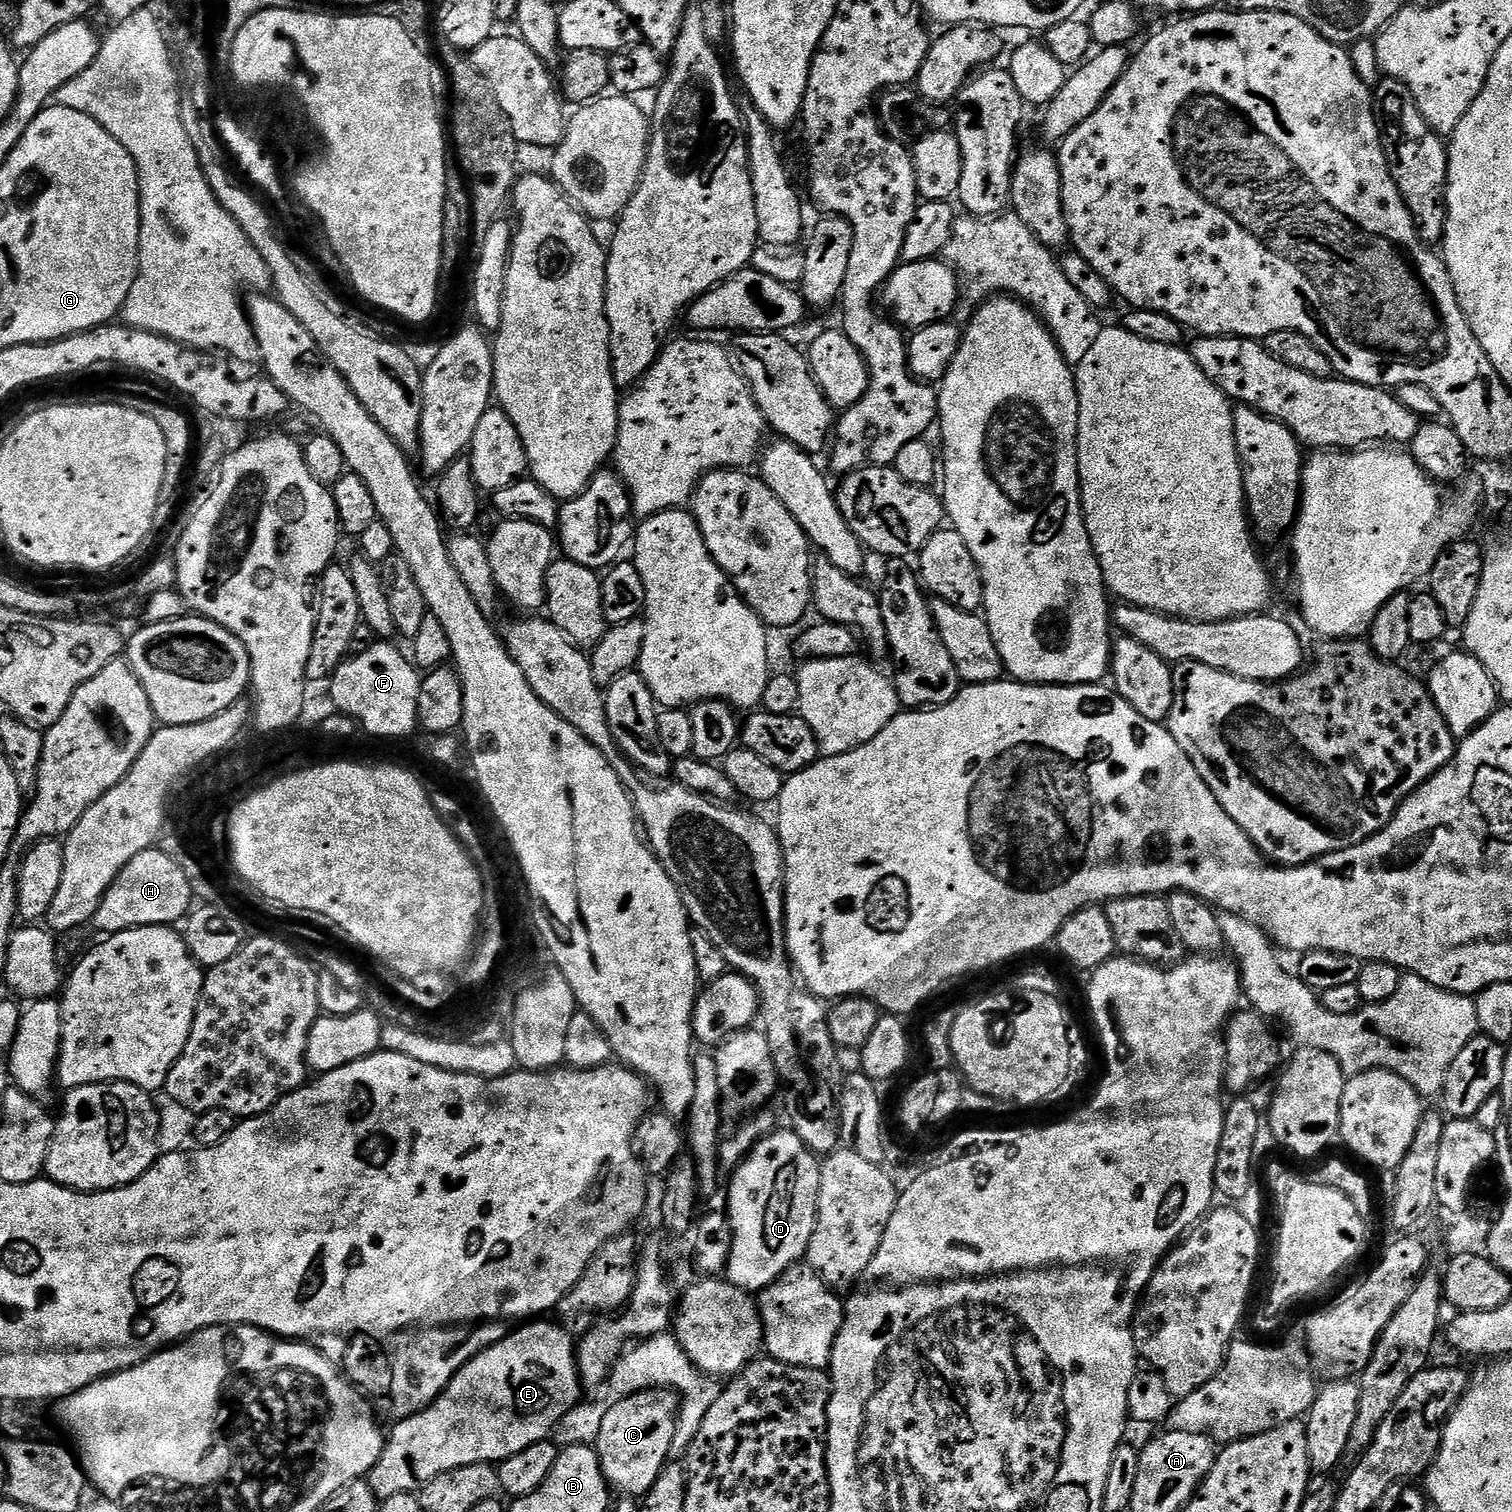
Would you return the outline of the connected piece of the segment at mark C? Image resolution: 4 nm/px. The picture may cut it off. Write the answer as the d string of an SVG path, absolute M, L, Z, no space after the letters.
M647 1388L645 1392L636 1392L613 1403L612 1409L602 1418L602 1430L594 1445L600 1455L600 1465L609 1485L628 1498L643 1497L654 1486L658 1474L669 1463L673 1455L672 1443L680 1419L681 1400L674 1391L666 1388Z

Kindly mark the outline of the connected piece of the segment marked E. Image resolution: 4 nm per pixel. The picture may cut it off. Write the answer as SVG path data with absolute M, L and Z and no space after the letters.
M544 1322L521 1323L515 1330L509 1331L507 1336L503 1336L497 1344L491 1344L490 1347L482 1349L473 1360L466 1362L466 1366L462 1366L458 1370L458 1374L454 1374L454 1378L445 1386L443 1392L427 1408L421 1408L414 1415L408 1416L405 1420L395 1421L391 1425L392 1432L390 1428L382 1450L382 1458L378 1458L378 1462L370 1473L378 1500L394 1498L394 1494L419 1493L420 1489L426 1487L430 1482L434 1482L434 1478L438 1478L438 1474L446 1474L450 1470L458 1470L462 1466L470 1466L471 1464L499 1462L520 1453L521 1450L526 1450L526 1446L534 1446L534 1442L542 1442L551 1437L552 1431L558 1426L560 1419L581 1399L582 1385L580 1382L580 1369L576 1366L577 1345L574 1343L573 1333L556 1322L553 1322L553 1324L540 1323Z

